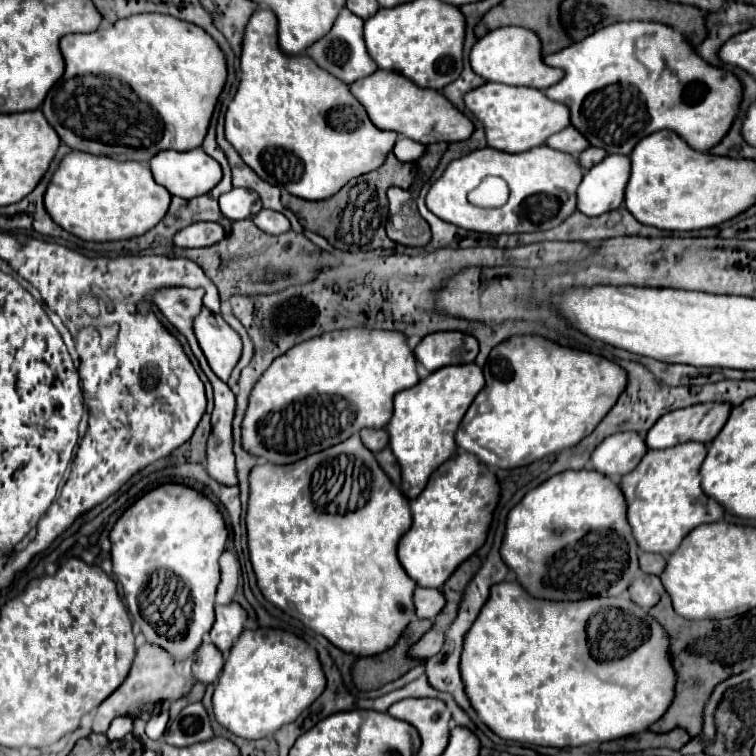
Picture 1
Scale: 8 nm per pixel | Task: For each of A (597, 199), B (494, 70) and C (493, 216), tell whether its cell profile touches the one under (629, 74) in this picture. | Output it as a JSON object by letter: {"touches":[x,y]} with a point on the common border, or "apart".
{"A":{"touches":[618,154]},"B":{"touches":[556,68]},"C":{"touches":[559,150]}}

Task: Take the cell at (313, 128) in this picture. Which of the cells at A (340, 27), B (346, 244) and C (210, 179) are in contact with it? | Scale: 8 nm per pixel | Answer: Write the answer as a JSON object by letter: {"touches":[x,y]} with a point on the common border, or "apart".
{"A":{"touches":[324,69]},"B":{"touches":[340,189]},"C":"apart"}

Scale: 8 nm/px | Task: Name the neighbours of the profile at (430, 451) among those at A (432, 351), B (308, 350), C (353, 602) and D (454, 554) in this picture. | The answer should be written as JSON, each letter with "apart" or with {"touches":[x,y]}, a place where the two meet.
{"A":{"touches":[450,365]},"B":{"touches":[393,398]},"C":{"touches":[403,494]},"D":{"touches":[432,473]}}

